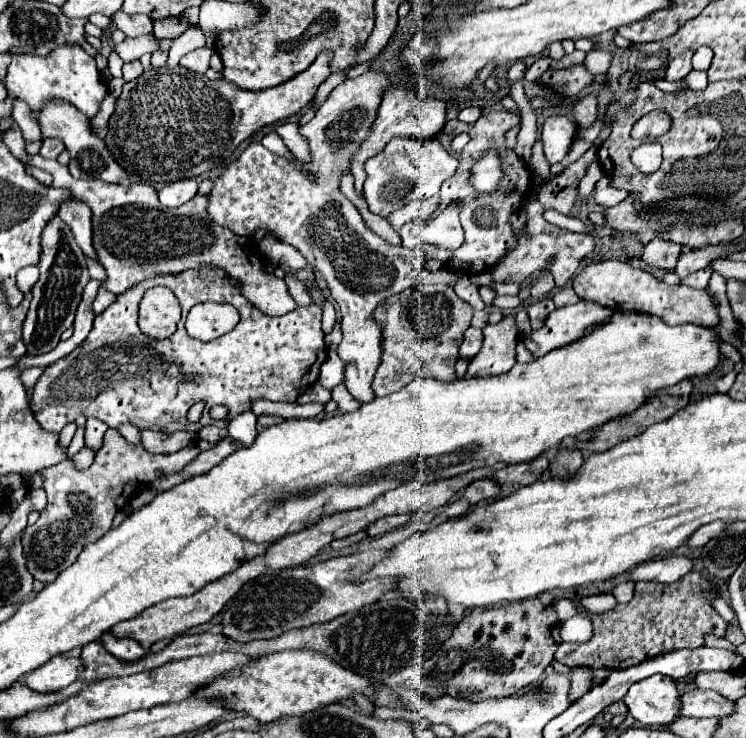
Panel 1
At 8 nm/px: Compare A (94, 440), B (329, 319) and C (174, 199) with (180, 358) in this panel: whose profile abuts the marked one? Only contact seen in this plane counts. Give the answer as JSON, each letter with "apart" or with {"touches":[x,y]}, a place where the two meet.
{"A":{"touches":[99,419]},"B":{"touches":[321,317]},"C":"apart"}

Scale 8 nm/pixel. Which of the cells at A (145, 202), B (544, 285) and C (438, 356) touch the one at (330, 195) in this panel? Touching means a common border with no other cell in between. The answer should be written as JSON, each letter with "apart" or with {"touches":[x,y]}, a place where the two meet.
{"A":{"touches":[221,225]},"B":"apart","C":{"touches":[381,333]}}

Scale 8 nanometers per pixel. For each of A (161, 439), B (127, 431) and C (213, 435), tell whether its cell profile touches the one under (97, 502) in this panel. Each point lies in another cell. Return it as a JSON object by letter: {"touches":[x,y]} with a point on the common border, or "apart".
{"A":{"touches":[166,453]},"B":{"touches":[126,439]},"C":{"touches":[205,441]}}

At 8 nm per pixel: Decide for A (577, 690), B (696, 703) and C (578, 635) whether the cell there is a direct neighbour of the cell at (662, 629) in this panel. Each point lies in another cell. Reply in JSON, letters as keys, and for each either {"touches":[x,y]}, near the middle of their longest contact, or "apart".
{"A":{"touches":[582,667]},"B":"apart","C":{"touches":[585,641]}}

